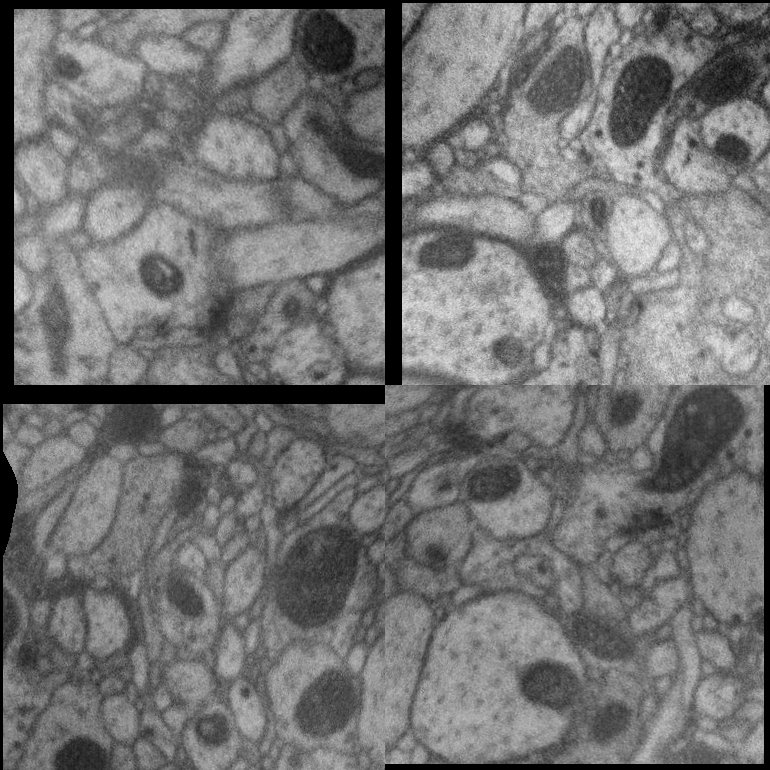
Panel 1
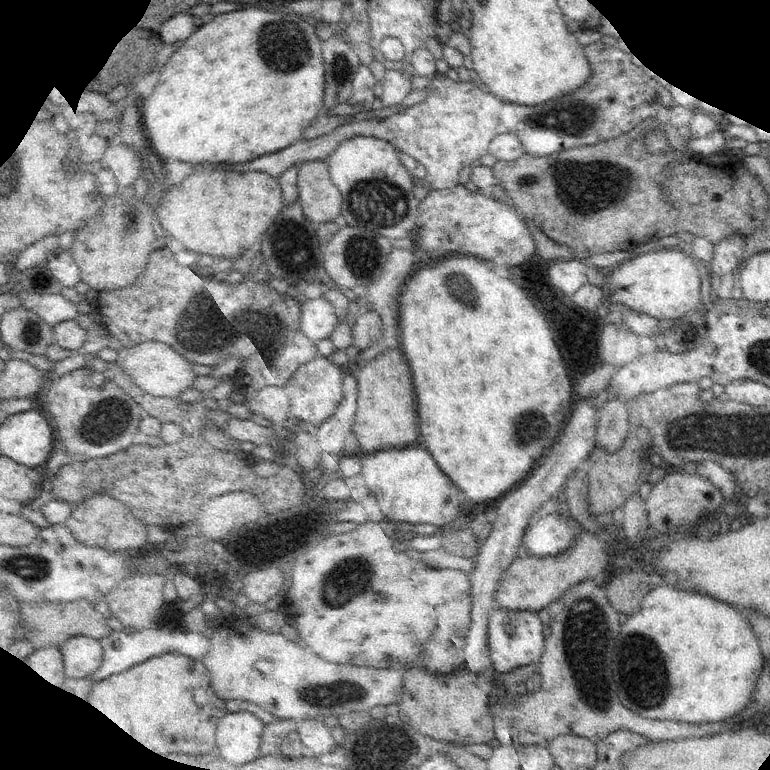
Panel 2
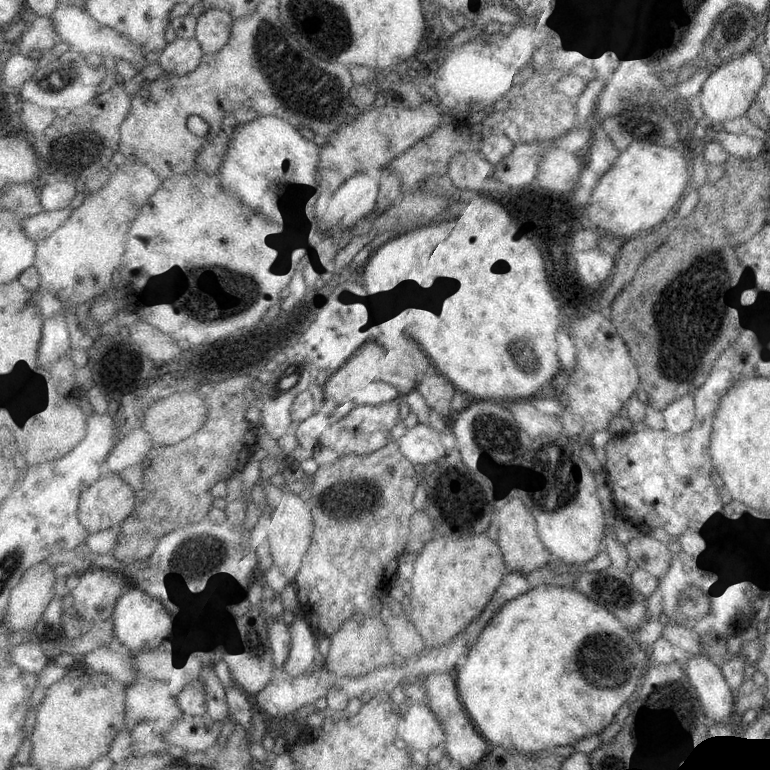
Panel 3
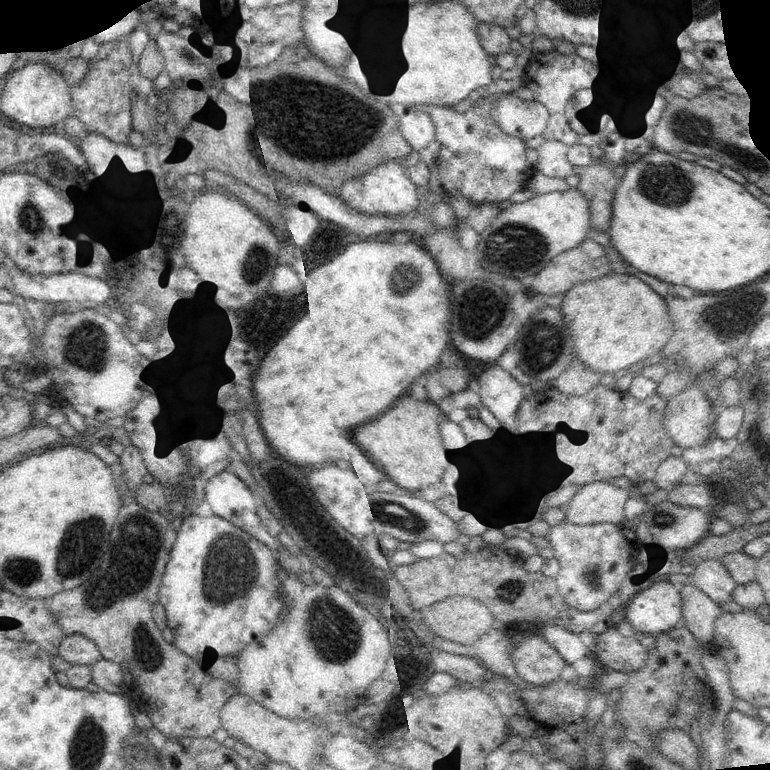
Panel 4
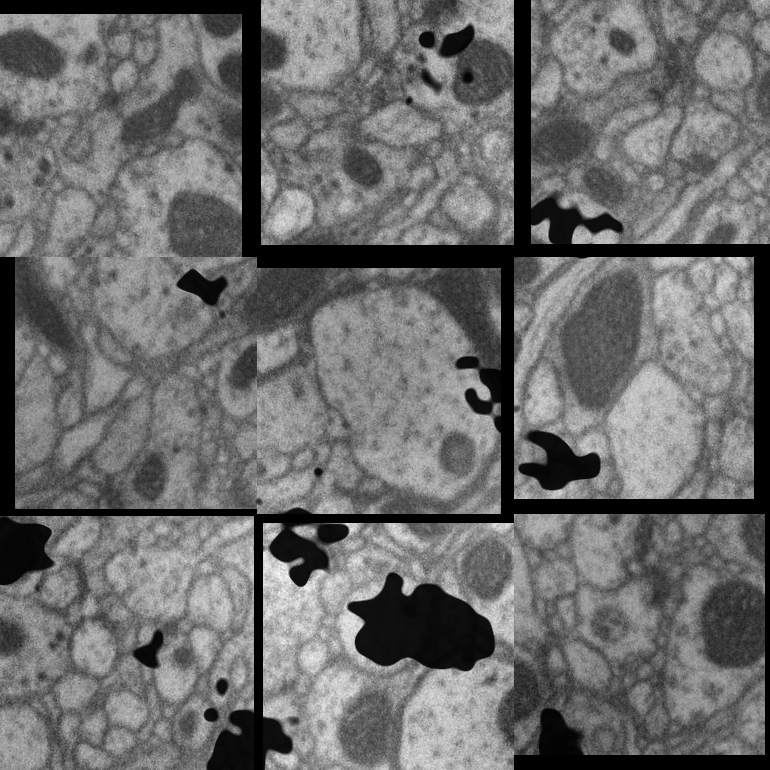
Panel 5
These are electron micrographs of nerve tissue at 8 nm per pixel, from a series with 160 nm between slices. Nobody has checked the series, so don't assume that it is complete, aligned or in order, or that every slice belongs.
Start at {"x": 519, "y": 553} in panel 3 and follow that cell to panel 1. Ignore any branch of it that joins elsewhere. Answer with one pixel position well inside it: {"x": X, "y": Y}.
{"x": 438, "y": 535}

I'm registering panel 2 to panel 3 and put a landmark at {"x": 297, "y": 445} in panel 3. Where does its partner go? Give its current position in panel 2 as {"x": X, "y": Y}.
{"x": 260, "y": 407}

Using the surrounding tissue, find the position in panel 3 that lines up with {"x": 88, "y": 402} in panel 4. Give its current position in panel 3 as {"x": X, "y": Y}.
{"x": 466, "y": 53}

